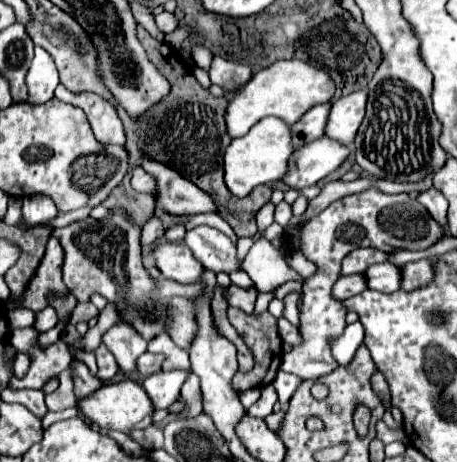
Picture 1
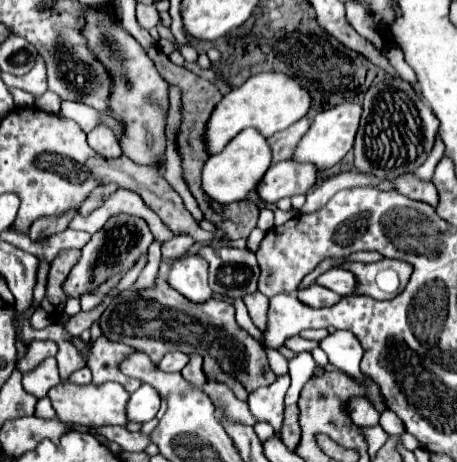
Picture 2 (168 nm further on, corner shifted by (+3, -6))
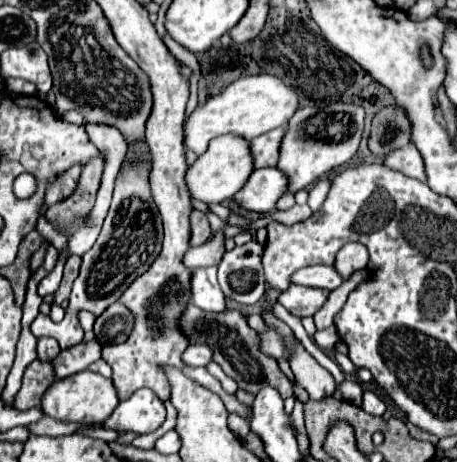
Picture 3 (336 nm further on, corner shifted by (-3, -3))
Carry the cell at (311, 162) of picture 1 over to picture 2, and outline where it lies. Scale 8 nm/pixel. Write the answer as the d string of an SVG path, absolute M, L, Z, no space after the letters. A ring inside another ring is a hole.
M284 160L272 164L260 184L256 194L264 204L276 204L280 198L306 194L316 182L316 168L312 164L300 164L296 160Z

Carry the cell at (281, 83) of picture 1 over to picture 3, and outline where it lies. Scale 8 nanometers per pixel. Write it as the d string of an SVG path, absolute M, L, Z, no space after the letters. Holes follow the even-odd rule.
M268 73L240 77L238 81L230 83L222 93L212 95L204 107L194 109L184 127L186 145L196 155L202 155L206 153L208 143L218 135L236 133L240 137L254 139L280 125L286 125L290 117L296 113L296 109L298 109L298 93L290 85L282 83L280 77Z

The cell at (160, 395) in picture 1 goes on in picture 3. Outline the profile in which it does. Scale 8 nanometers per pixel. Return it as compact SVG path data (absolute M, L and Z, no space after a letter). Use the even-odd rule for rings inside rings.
M138 389L130 399L122 401L112 413L110 419L104 421L104 427L134 433L150 433L156 431L166 419L166 409L162 399L152 389Z

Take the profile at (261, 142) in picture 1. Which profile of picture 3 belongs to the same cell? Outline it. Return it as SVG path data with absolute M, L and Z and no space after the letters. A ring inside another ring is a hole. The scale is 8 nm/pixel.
M222 135L210 141L210 147L204 155L196 159L196 163L186 173L186 183L190 193L204 203L222 203L232 199L248 181L254 171L254 155L250 149L250 141L240 135Z

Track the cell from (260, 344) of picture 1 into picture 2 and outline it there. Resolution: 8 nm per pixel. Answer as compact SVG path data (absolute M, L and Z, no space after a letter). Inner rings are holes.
M158 280L154 290L128 290L122 296L114 298L100 318L100 328L102 334L108 336L108 340L148 352L154 362L160 362L164 354L174 350L200 356L208 354L216 358L220 368L226 374L232 374L248 392L254 392L256 388L268 386L276 380L262 346L248 332L238 328L232 304L224 300L208 300L204 304L194 304L186 300L180 292L170 288L164 280ZM238 340L244 344L244 348L238 346Z

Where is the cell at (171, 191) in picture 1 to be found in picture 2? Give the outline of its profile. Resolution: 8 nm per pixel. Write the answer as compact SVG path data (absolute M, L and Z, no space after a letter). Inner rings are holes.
M86 10L86 26L84 36L88 38L90 50L100 58L106 70L114 78L114 88L110 96L110 116L120 118L126 126L122 148L124 154L138 164L158 166L165 157L166 138L164 124L168 112L168 84L158 74L154 62L148 58L144 48L126 32L122 26L104 10Z

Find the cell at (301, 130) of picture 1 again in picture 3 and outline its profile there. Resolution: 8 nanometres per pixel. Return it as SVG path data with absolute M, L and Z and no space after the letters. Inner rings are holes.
M286 125L250 141L254 159L256 159L256 167L274 167L278 163L280 145L282 145L284 135L286 135Z

